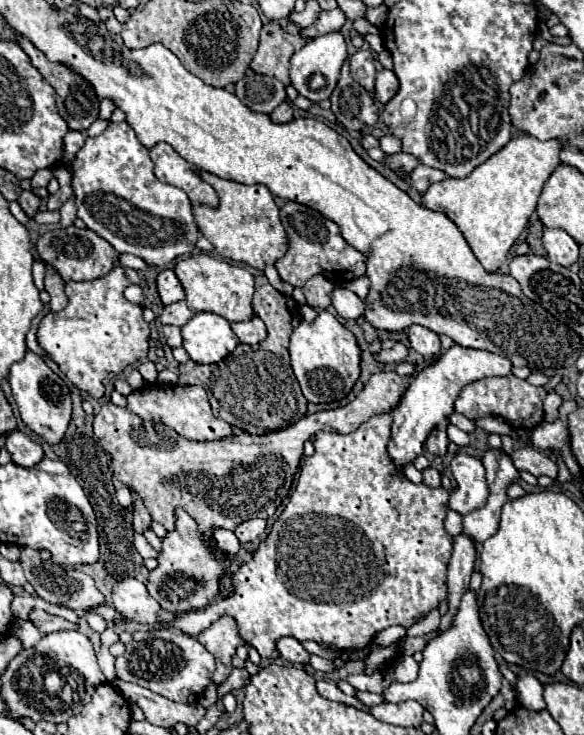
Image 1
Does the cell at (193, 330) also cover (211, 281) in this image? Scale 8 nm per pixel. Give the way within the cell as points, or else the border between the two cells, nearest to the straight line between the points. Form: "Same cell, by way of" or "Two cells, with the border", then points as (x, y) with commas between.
Two cells, with the border (194, 313), (214, 312), (215, 314), (219, 314), (219, 316), (223, 316), (223, 318), (226, 318), (230, 323)

